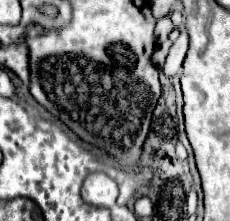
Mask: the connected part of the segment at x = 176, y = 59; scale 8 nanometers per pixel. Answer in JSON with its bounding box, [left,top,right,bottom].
[162,28,188,76]

